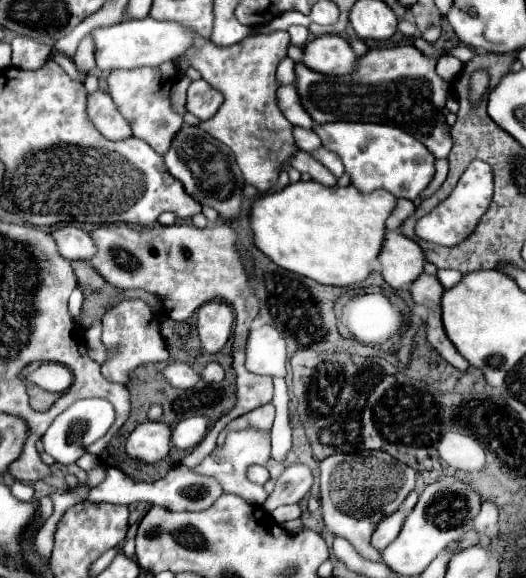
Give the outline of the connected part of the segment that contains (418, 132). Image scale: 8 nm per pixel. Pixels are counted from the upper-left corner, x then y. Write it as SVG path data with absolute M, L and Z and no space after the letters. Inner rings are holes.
M415 46L375 48L359 58L357 70L349 76L325 76L303 64L295 66L297 90L311 118L319 124L335 120L363 120L397 126L419 138L435 158L447 158L451 152L451 132L445 122L445 100L449 84L435 74L437 58L425 56ZM415 58L415 74L413 74Z

